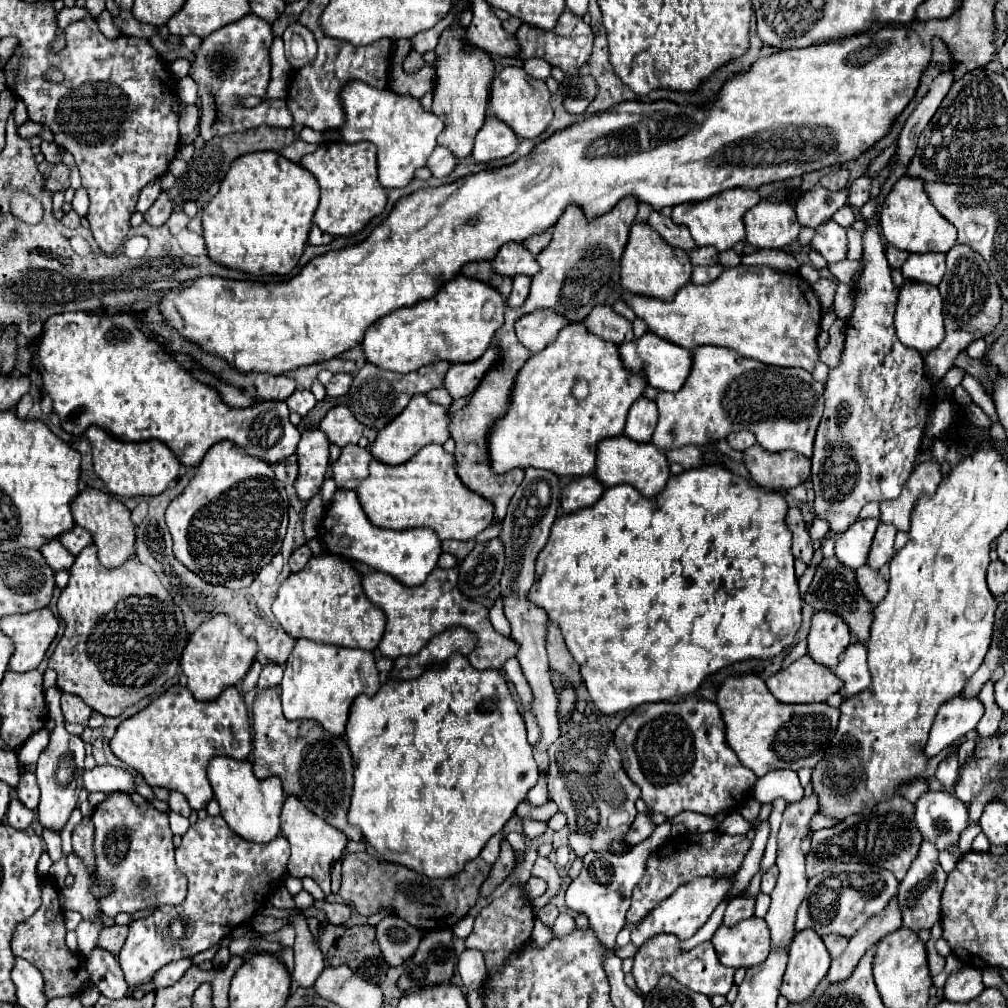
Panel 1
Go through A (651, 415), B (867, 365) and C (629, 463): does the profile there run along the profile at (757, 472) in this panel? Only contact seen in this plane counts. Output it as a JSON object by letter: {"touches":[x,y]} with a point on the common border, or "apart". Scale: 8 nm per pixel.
{"A":"apart","B":{"touches":[810,467]},"C":"apart"}

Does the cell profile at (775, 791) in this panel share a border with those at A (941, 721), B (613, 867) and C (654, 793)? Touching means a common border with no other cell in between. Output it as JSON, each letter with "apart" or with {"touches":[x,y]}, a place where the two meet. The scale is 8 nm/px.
{"A":"apart","B":"apart","C":{"touches":[753,787]}}

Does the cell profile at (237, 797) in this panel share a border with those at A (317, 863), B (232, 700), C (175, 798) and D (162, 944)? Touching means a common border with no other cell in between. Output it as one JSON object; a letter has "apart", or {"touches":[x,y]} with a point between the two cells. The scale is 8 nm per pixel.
{"A":{"touches":[280,814]},"B":{"touches":[212,758]},"C":"apart","D":{"touches":[245,838]}}

